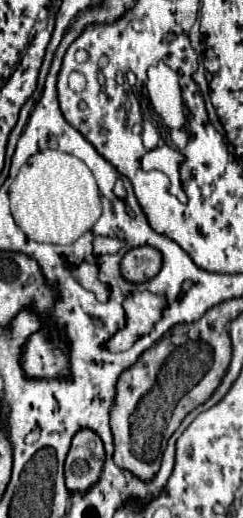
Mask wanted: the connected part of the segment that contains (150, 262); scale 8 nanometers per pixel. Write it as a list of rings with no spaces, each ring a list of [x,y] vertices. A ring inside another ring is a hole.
[[[137,247],[131,249],[121,261],[121,273],[131,283],[143,283],[159,273],[163,265],[161,251],[155,247]]]

